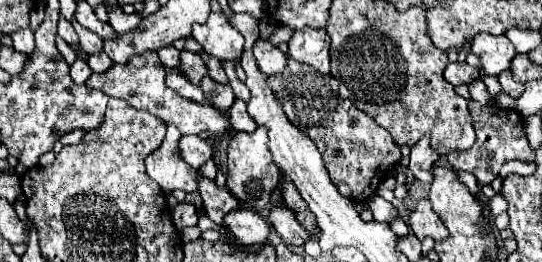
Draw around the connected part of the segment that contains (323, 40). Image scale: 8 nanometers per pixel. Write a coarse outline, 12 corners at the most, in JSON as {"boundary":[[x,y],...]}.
{"boundary":[[296,30],[288,56],[330,74],[326,30]]}

